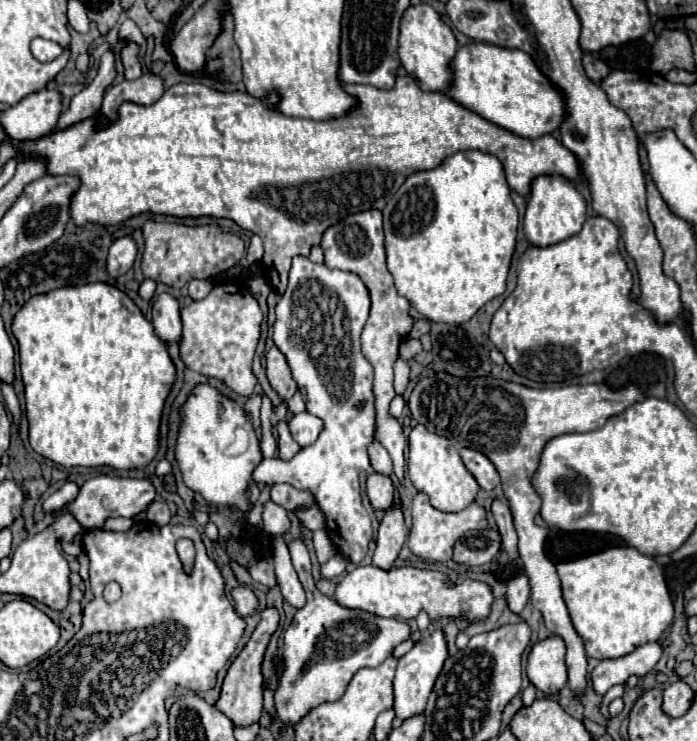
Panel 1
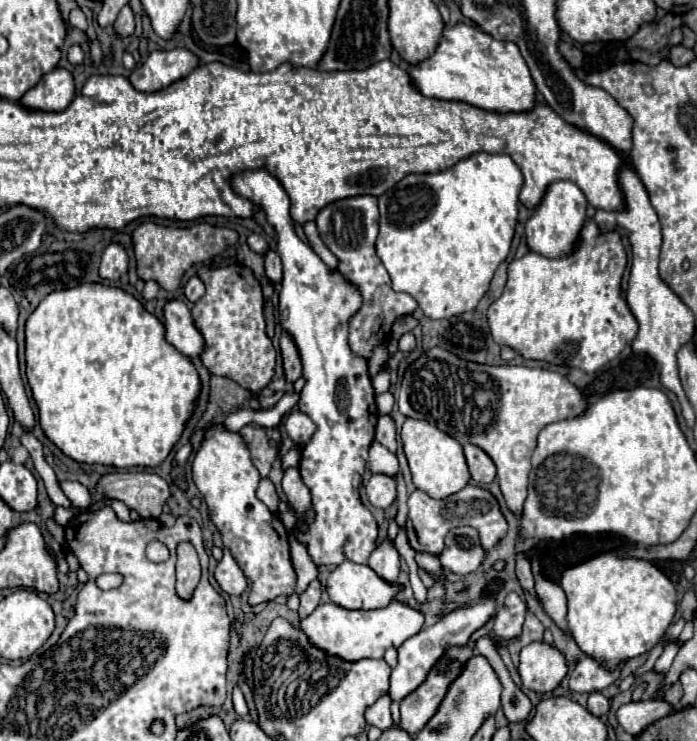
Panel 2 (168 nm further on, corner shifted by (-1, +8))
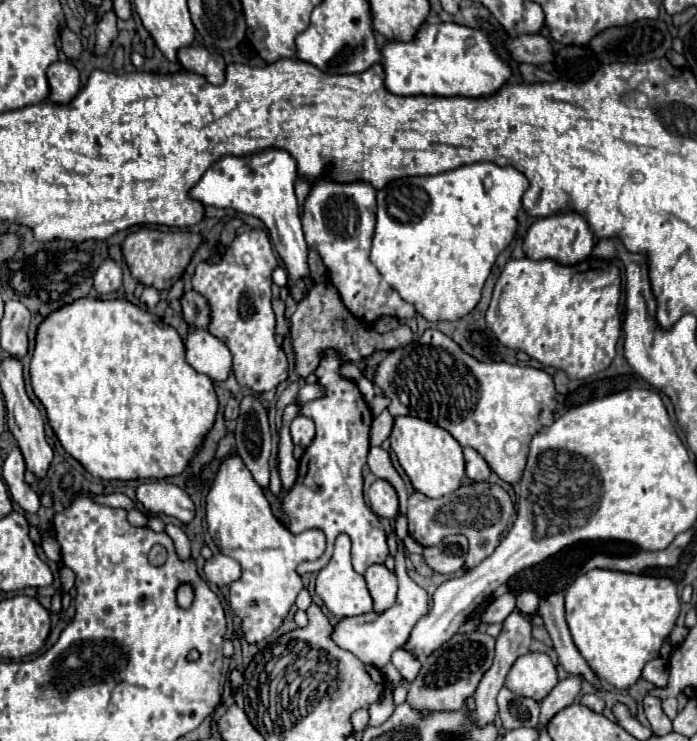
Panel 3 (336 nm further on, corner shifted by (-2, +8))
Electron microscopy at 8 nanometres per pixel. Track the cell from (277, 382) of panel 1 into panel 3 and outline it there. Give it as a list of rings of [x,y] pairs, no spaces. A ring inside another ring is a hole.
[[[329,283],[315,285],[311,293],[299,303],[297,311],[291,315],[291,341],[297,357],[297,373],[305,379],[307,375],[315,373],[319,367],[323,351],[331,349],[339,355],[345,363],[359,363],[363,357],[373,355],[375,351],[393,351],[397,347],[403,347],[413,341],[413,333],[407,325],[399,325],[397,329],[389,333],[377,333],[365,323],[361,323],[355,315],[349,313],[349,309],[339,299],[337,291]]]

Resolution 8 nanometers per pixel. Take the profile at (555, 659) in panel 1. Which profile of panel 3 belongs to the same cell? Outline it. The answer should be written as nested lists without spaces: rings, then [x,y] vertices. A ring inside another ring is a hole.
[[[527,653],[519,657],[505,677],[505,687],[509,691],[513,691],[519,697],[531,697],[537,703],[541,703],[555,685],[557,685],[557,669],[545,653]]]

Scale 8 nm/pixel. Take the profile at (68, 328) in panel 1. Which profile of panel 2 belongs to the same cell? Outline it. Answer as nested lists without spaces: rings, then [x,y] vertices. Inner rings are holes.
[[[90,283],[90,285],[78,285],[74,289],[62,289],[62,291],[52,291],[50,295],[46,295],[38,309],[34,309],[34,313],[28,317],[26,321],[26,377],[32,389],[32,397],[38,405],[38,421],[40,427],[44,431],[44,435],[70,459],[80,461],[80,463],[100,463],[100,465],[112,465],[112,467],[156,467],[160,465],[168,453],[172,451],[174,443],[180,439],[182,429],[186,419],[190,417],[196,397],[200,393],[200,379],[198,373],[194,369],[194,365],[190,363],[188,357],[198,357],[204,349],[204,339],[200,335],[200,331],[196,329],[190,309],[186,307],[184,301],[174,299],[168,301],[164,305],[164,325],[144,309],[144,305],[132,297],[130,293],[122,291],[120,287],[112,287],[112,285],[102,285],[102,283]]]

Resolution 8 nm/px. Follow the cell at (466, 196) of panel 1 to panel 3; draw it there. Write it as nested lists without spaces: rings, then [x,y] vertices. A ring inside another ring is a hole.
[[[471,163],[429,177],[403,177],[377,191],[377,227],[371,261],[383,279],[427,321],[457,321],[481,299],[481,289],[497,255],[511,243],[517,229],[517,211],[529,181],[513,167]]]

